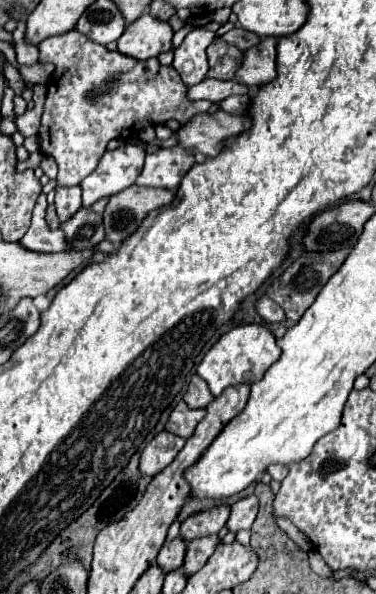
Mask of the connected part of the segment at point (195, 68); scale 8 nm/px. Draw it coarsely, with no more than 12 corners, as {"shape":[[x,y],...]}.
{"shape":[[196,28],[174,50],[172,66],[186,86],[208,72],[214,32]]}

